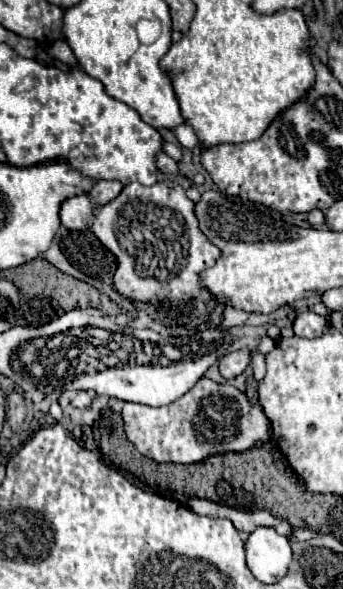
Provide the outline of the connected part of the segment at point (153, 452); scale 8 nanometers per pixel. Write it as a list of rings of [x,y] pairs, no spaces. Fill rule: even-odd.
[[[201,378],[185,396],[181,396],[179,400],[171,402],[169,406],[145,406],[145,404],[135,404],[135,402],[125,402],[123,406],[123,422],[125,422],[125,434],[131,440],[131,444],[145,456],[151,458],[159,464],[163,462],[173,462],[173,464],[193,464],[193,462],[201,462],[209,456],[215,454],[227,454],[227,452],[245,452],[249,448],[253,448],[257,442],[267,442],[271,438],[271,424],[269,418],[265,416],[265,412],[251,404],[249,398],[235,386],[231,384],[217,384],[209,378]],[[211,402],[215,408],[205,406],[205,414],[207,420],[201,422],[197,418],[199,408],[203,408],[203,404]]]

